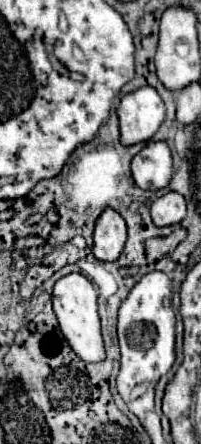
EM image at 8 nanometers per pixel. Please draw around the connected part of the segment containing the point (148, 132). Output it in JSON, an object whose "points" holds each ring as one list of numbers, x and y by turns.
{"points":[[140,87,122,97,118,117,122,145,144,143,150,141,162,125,166,107,154,87]]}

